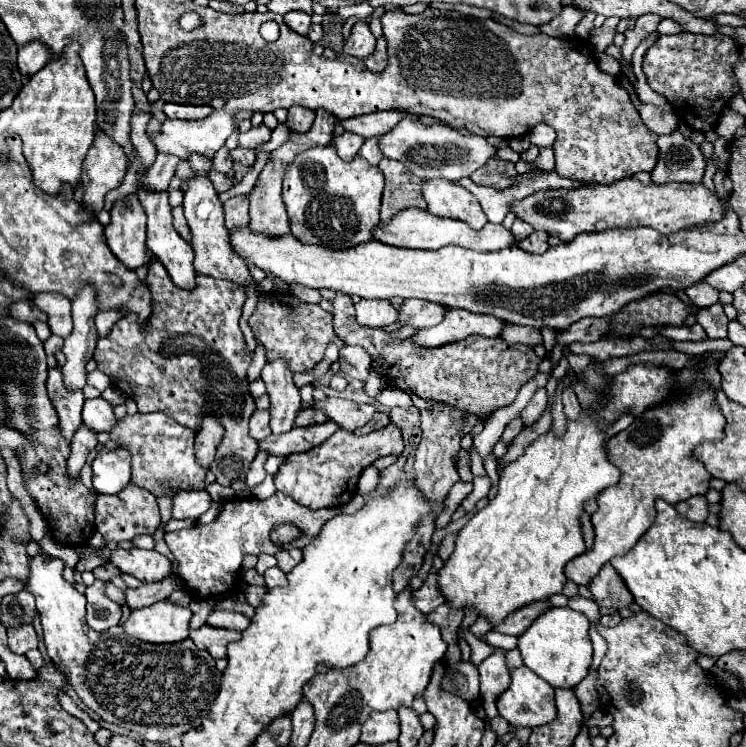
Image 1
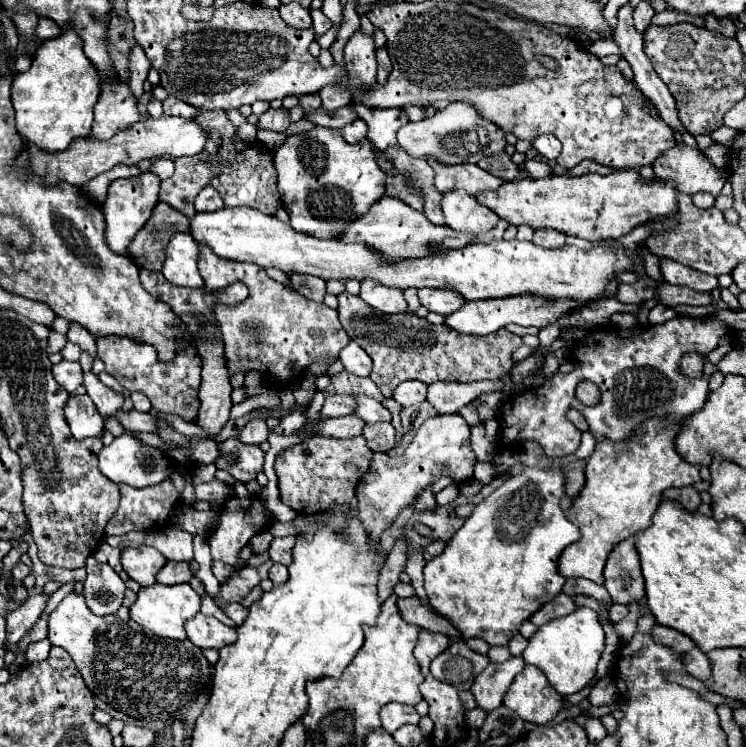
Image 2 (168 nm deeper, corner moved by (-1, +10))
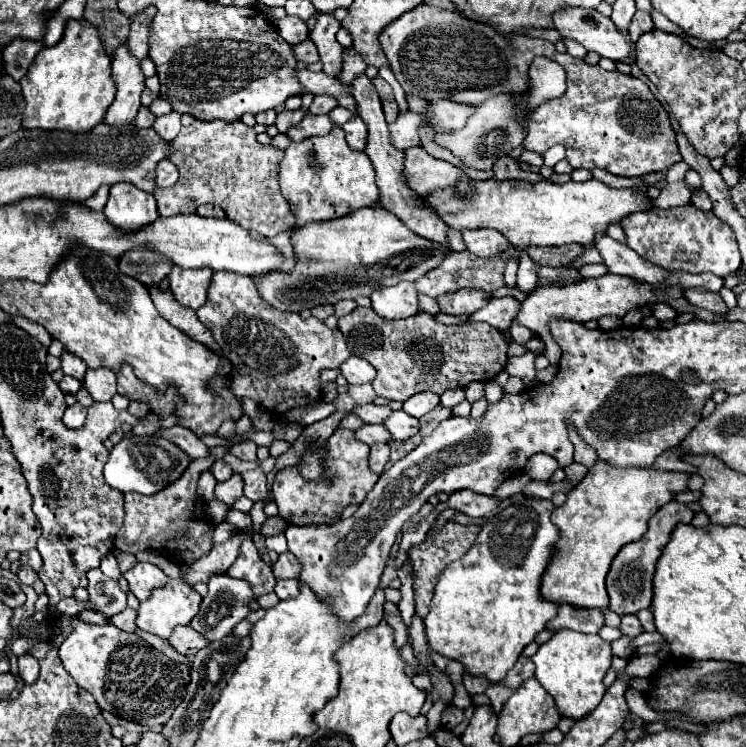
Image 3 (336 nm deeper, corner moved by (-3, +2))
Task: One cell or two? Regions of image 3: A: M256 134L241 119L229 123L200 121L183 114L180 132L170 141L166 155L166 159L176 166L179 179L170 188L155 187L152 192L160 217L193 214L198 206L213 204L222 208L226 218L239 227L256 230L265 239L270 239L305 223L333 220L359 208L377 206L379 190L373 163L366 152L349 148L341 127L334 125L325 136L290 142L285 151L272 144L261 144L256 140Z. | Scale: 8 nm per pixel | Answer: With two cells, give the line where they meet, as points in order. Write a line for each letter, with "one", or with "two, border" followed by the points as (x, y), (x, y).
A: two, border (285, 151), (278, 169), (278, 184), (282, 195), (289, 202), (296, 226)

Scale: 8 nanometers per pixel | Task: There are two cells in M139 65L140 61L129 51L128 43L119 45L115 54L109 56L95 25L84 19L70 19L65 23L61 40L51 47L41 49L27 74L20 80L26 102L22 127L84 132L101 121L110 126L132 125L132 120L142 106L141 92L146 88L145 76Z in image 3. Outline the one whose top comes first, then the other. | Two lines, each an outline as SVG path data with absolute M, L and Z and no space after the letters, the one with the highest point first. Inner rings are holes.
M70 19L65 23L61 40L51 47L41 49L27 74L21 78L20 85L26 102L22 127L68 132L84 132L104 121L105 113L117 92L113 79L112 56L105 51L104 42L97 27L84 19Z
M128 43L121 44L112 56L113 79L117 92L107 109L104 122L110 126L132 125L141 105L141 92L146 88L140 61L129 51Z

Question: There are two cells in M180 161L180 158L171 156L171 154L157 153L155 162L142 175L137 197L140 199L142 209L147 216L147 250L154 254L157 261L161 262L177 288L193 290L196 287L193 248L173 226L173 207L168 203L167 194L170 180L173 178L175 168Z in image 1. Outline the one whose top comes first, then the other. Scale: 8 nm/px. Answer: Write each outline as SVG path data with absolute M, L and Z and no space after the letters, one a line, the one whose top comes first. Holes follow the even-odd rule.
M157 153L155 162L142 175L143 188L146 188L147 191L167 191L175 168L180 161L180 158L171 156L171 154Z
M141 185L137 197L140 199L142 209L147 216L147 250L161 262L168 272L169 278L177 288L193 290L196 287L196 271L194 269L194 252L191 244L186 242L173 226L172 209L168 203L167 191L147 191Z

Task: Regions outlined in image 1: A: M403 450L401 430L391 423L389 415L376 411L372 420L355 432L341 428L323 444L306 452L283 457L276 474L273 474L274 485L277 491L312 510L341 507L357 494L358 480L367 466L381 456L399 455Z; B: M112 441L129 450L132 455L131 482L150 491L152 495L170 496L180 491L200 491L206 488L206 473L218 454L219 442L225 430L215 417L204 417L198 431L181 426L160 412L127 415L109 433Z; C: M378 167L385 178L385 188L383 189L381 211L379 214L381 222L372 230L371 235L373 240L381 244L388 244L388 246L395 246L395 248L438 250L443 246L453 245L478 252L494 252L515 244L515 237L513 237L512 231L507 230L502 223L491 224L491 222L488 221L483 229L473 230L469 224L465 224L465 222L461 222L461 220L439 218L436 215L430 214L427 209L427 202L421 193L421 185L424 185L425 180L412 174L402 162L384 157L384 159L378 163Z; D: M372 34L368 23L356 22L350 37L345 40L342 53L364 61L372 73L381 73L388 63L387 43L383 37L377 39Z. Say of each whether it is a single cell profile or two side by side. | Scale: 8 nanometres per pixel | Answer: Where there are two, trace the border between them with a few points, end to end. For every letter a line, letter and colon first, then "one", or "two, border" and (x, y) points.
A: two, border (391, 423), (388, 423), (381, 429), (375, 429), (368, 433), (354, 433)
B: two, border (195, 431), (194, 455), (196, 460), (207, 469)
C: two, border (426, 209), (408, 207), (381, 221)
D: two, border (377, 39), (375, 48), (364, 61)

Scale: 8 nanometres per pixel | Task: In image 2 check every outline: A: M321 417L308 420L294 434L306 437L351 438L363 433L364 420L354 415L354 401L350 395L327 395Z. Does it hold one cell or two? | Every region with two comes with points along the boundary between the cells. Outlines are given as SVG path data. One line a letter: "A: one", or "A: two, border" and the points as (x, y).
A: two, border (353, 413), (337, 416), (321, 417)

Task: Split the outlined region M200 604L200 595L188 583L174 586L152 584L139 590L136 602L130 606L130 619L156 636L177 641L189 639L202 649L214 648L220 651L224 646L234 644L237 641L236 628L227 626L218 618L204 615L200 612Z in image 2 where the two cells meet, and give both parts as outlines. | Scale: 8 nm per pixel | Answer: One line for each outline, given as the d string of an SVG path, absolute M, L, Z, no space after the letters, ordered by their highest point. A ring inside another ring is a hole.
M188 583L174 586L152 584L139 590L136 602L130 606L130 619L156 636L184 641L187 639L184 624L187 619L200 612L200 604L200 595Z
M199 612L187 619L184 624L187 639L202 649L222 650L237 641L236 628L227 626L218 618Z

